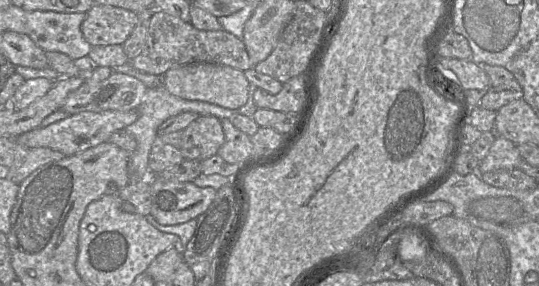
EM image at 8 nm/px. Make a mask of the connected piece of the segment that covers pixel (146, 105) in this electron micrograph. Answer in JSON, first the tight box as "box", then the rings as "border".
{"box":[124,85,237,182],"border":[[[163,85],[155,88],[147,88],[138,107],[138,111],[138,119],[124,129],[137,142],[137,147],[130,157],[130,182],[132,180],[146,180],[151,176],[148,167],[149,154],[153,145],[156,143],[158,127],[167,119],[182,112],[194,112],[199,116],[210,115],[218,119],[229,120],[237,114],[236,110],[223,108],[207,102],[181,99],[170,94]]]}

